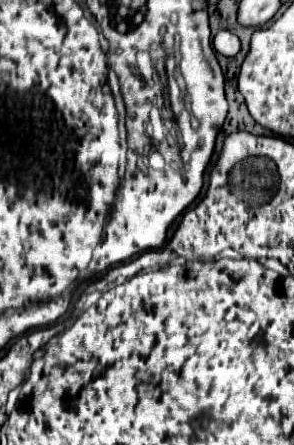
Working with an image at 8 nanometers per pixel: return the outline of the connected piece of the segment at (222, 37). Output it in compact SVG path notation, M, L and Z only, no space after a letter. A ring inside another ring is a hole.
M218 31L212 43L214 43L214 49L226 57L234 57L240 51L240 39L230 31Z

